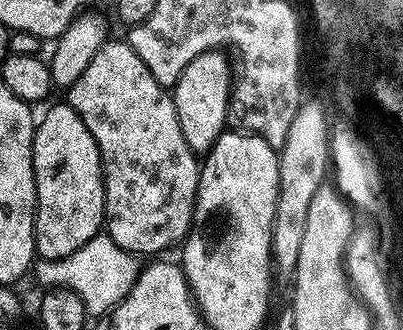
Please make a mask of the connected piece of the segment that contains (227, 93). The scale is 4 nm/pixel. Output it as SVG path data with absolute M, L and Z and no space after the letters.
M213 50L193 57L193 61L189 61L189 65L185 65L185 69L180 73L179 80L176 81L173 88L181 133L185 133L185 141L196 153L210 151L217 136L223 134L229 123L233 71L231 73L226 61L219 55L222 54L218 50Z

